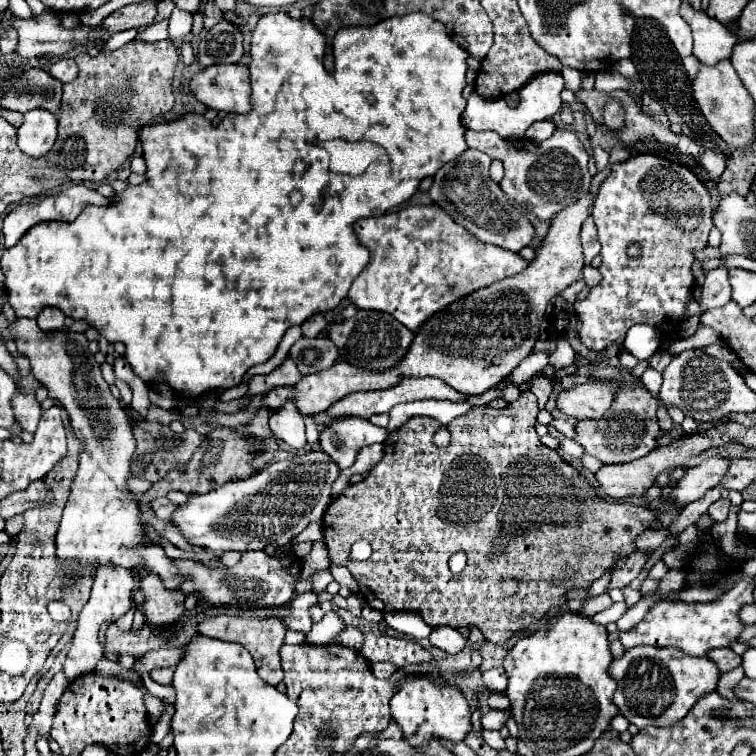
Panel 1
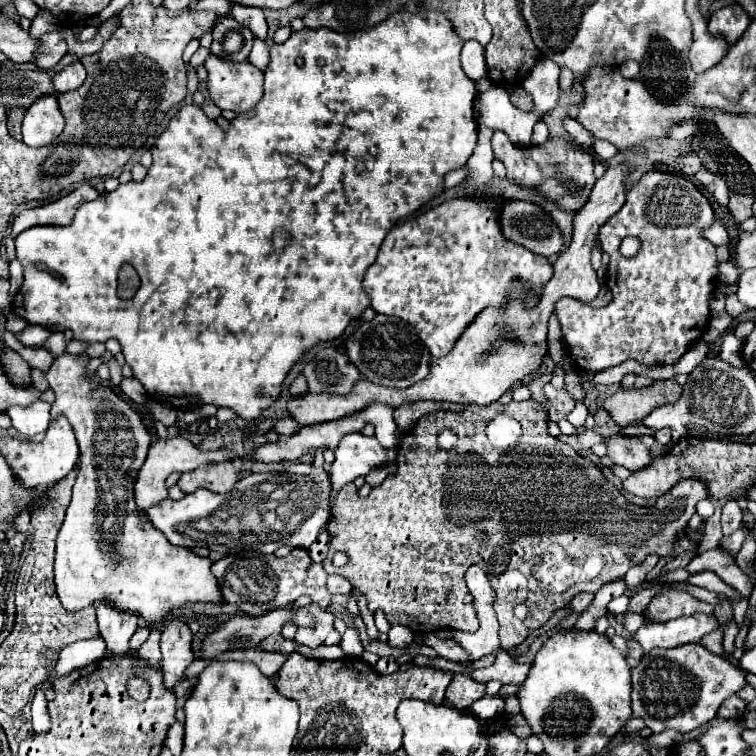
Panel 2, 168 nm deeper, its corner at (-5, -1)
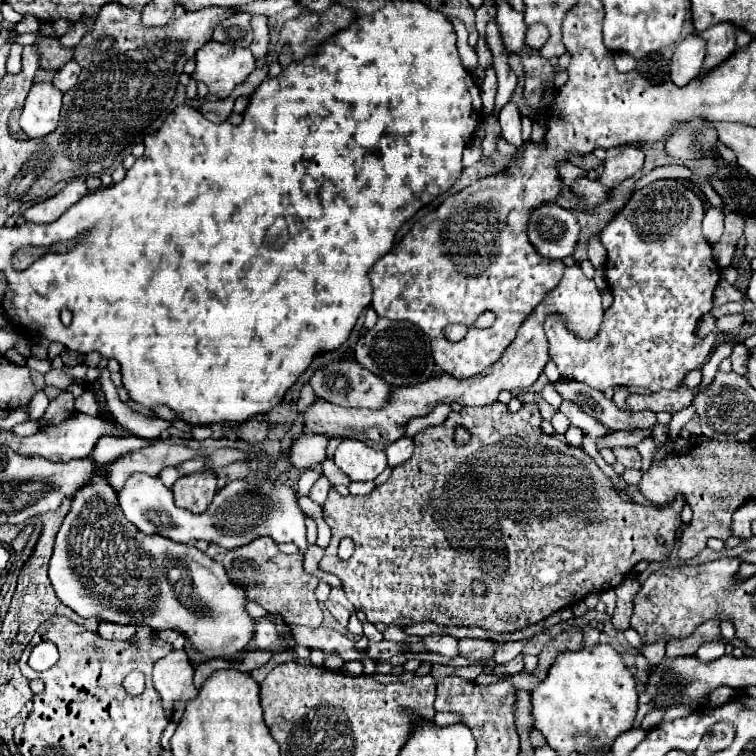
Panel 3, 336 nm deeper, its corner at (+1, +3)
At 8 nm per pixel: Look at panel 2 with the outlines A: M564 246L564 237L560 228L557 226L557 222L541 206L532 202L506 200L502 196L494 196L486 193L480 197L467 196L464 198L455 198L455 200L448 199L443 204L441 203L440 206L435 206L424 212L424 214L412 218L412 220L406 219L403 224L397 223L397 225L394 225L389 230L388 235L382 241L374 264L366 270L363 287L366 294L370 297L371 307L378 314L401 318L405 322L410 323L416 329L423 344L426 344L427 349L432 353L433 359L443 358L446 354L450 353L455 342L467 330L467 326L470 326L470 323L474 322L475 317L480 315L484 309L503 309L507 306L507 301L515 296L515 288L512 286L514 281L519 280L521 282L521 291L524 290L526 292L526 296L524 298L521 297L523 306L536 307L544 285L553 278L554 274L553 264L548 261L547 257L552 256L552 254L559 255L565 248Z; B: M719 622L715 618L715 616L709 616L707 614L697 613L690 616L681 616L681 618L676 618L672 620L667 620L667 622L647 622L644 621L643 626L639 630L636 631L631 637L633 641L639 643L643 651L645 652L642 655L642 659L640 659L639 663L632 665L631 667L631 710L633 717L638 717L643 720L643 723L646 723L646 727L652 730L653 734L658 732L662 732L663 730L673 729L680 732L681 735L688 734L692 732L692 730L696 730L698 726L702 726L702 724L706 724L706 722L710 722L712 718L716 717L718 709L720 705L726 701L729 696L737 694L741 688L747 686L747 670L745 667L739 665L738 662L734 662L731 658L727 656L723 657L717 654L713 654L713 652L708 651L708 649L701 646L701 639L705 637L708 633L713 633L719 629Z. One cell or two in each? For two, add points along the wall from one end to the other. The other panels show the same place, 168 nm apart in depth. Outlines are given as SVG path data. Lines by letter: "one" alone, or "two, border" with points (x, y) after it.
A: two, border (506, 200), (502, 204), (499, 216), (501, 232), (508, 239), (546, 257)
B: two, border (700, 643), (684, 643), (668, 648), (654, 647), (645, 653)

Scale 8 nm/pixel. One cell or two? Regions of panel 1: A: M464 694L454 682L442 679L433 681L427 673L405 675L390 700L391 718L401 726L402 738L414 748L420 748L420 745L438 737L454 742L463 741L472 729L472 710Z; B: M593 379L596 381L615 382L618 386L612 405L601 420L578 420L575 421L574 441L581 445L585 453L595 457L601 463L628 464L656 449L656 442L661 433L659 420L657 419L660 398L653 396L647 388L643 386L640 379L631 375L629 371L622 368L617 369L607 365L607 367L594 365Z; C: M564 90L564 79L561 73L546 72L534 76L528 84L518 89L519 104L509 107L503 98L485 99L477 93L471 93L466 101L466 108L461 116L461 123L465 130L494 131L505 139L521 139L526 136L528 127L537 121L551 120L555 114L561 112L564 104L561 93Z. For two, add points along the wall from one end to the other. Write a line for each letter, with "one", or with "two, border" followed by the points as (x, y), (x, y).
A: one
B: one
C: one

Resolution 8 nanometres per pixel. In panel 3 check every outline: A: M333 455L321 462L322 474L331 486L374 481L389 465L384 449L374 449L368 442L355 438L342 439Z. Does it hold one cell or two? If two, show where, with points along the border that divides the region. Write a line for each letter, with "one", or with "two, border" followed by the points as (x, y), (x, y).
A: two, border (333, 458), (333, 462), (352, 480)

